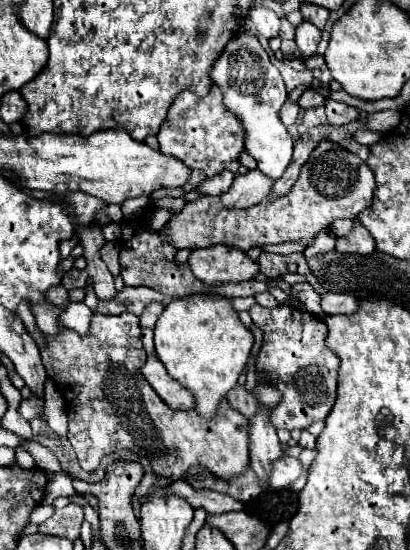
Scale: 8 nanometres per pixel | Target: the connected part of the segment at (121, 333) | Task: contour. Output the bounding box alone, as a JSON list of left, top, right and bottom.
[39,313,249,481]

